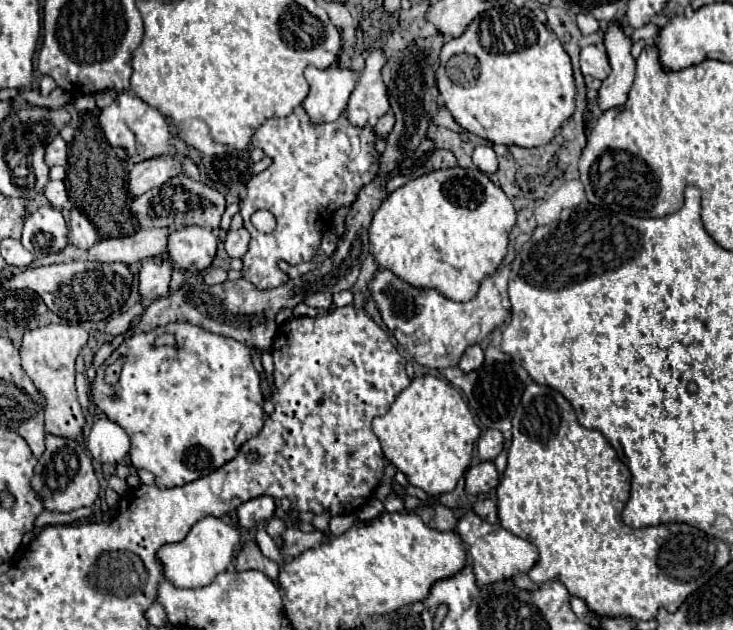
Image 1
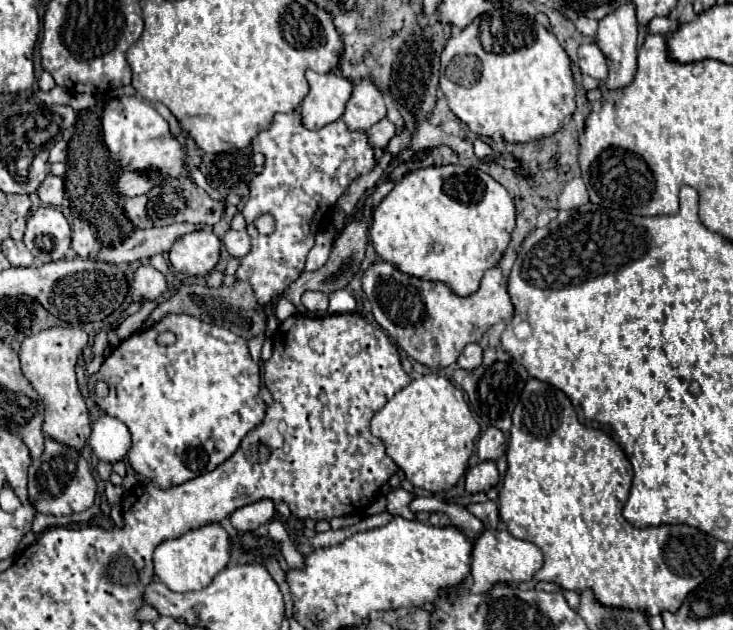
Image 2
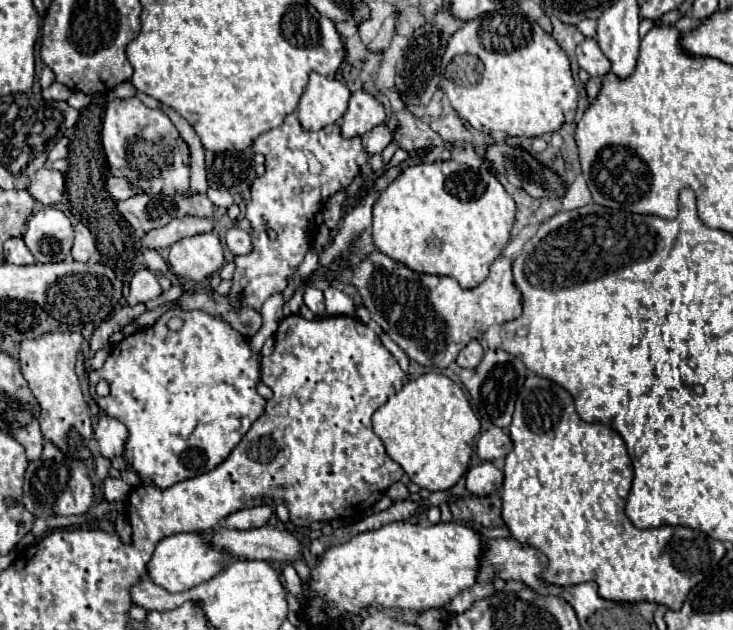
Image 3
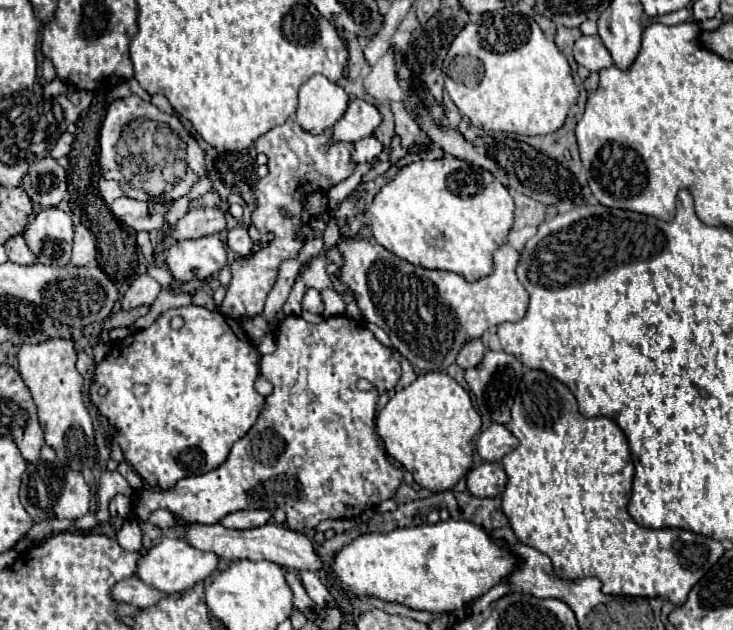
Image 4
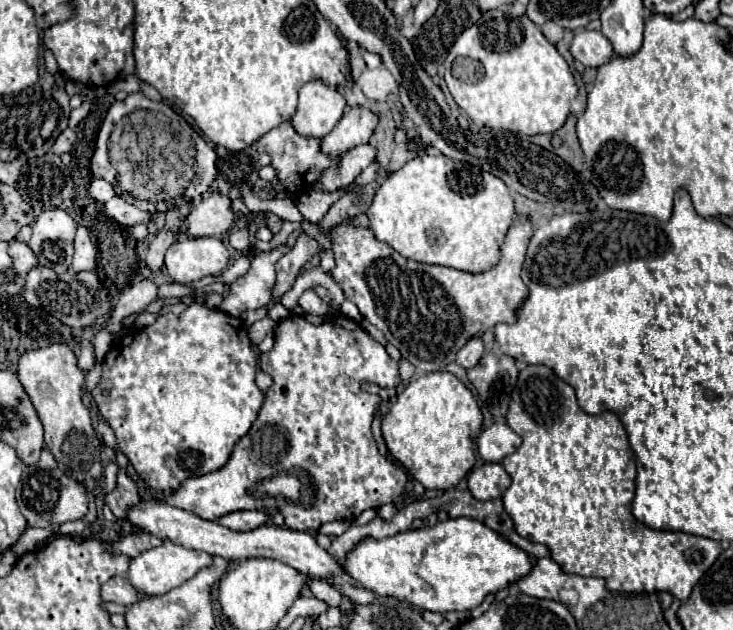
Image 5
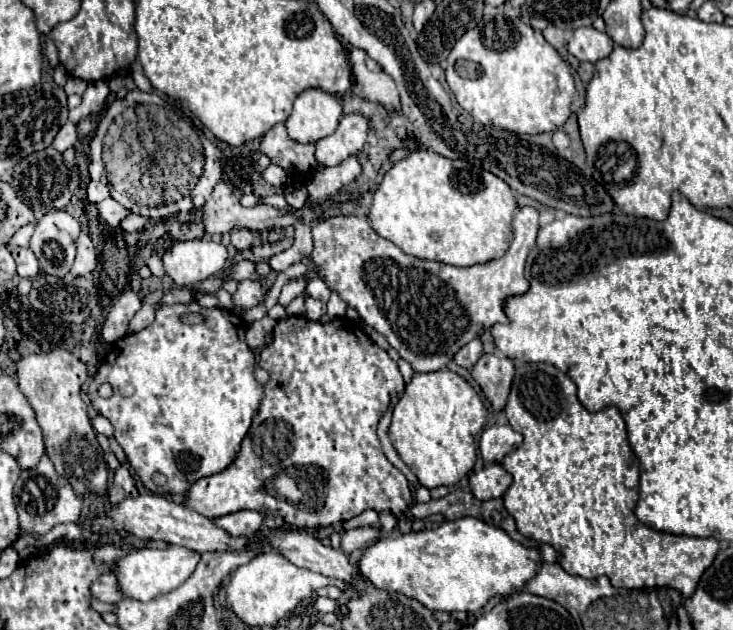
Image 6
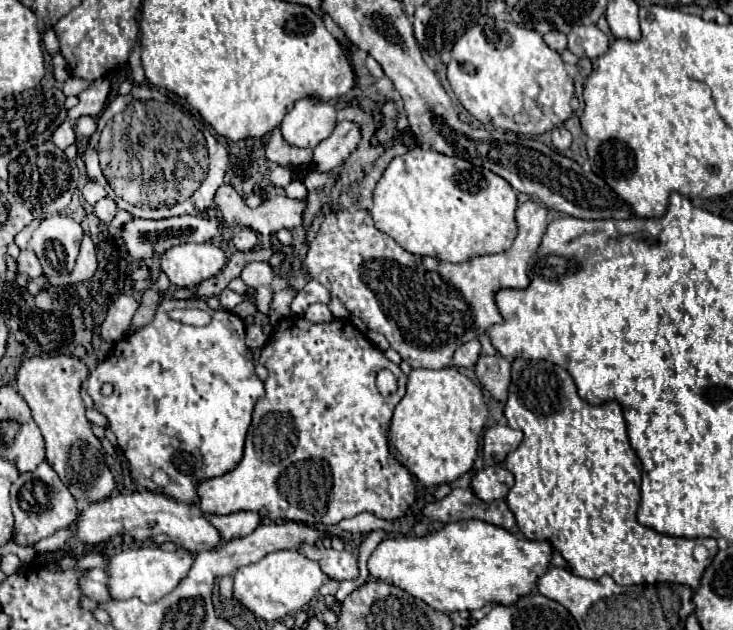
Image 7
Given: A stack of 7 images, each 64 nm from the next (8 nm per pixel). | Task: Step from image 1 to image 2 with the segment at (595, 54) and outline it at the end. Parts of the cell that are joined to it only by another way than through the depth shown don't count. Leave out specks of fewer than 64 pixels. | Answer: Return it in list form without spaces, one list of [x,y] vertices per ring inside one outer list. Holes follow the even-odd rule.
[[[590,42],[590,44],[582,44],[578,48],[578,66],[584,74],[604,82],[606,76],[608,76],[608,64],[606,64],[606,58],[604,54],[600,52],[598,44],[596,42]]]

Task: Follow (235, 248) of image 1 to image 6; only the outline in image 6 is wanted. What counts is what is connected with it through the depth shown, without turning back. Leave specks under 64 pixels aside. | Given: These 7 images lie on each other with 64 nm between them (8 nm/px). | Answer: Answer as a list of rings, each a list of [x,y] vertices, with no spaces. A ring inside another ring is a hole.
[[[242,228],[242,230],[232,230],[230,236],[232,236],[232,244],[236,246],[236,250],[246,250],[246,248],[250,248],[252,242],[254,242],[254,234],[252,234],[250,230],[246,230],[246,228]]]

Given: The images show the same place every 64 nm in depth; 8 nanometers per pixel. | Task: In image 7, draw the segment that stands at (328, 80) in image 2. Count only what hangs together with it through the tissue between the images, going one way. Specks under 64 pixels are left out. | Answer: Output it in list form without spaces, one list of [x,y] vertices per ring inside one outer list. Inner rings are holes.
[[[302,98],[284,116],[280,132],[284,140],[298,148],[316,148],[332,134],[336,126],[336,108],[316,98]]]

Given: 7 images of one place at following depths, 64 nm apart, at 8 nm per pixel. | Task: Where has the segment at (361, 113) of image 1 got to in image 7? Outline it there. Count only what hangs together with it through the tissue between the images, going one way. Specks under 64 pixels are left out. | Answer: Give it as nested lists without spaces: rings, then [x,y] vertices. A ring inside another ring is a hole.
[[[354,122],[336,124],[334,132],[314,148],[314,168],[316,172],[330,172],[340,166],[346,156],[358,146],[360,128]]]

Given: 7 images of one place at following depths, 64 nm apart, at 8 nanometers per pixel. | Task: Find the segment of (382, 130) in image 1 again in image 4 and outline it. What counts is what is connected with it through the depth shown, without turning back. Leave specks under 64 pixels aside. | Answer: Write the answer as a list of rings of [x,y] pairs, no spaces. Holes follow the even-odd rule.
[[[368,136],[360,142],[354,144],[354,152],[352,152],[352,164],[364,164],[364,162],[372,162],[378,158],[378,154],[382,152],[382,144],[374,138]]]

